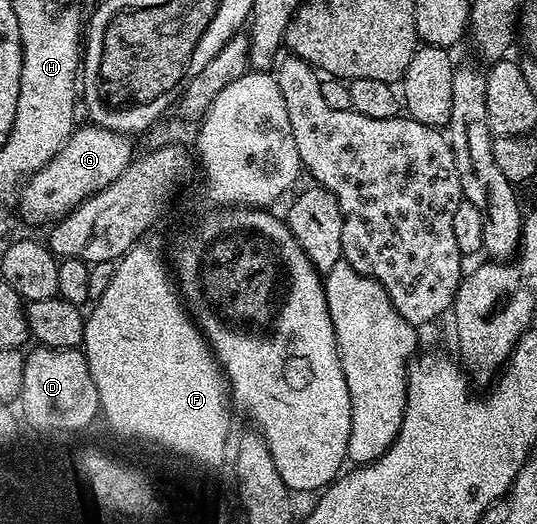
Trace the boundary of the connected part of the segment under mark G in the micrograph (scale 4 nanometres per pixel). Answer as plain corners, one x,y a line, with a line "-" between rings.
91,123
82,125
73,128
68,142
61,147
58,155
54,155
54,159
50,159
50,163
43,165
38,172
32,174
20,186
18,190
18,213
19,216
21,213
30,224
48,227
55,222
63,221
65,215
73,213
78,206
83,205
87,197
92,197
98,191
110,187
110,183
114,183
114,179
118,179
118,175
122,175
122,171
126,171
126,167
132,164
134,154
132,154
132,145
128,142
131,140
125,134
115,133

